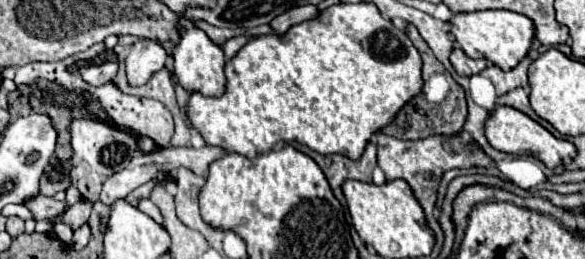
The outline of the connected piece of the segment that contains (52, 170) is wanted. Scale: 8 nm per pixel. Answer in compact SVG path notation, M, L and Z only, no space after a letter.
M51 159L43 177L41 177L41 183L39 183L39 191L47 197L53 197L57 191L63 191L67 189L71 183L69 179L69 163L67 161L59 161L59 159Z

